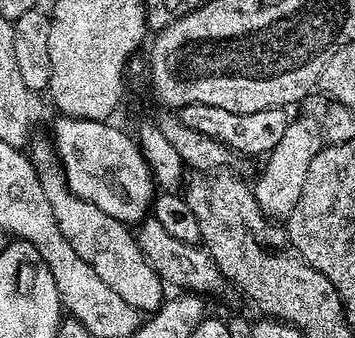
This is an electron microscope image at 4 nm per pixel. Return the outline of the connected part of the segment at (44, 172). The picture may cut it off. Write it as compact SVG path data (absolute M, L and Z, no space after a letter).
M47 139L32 144L28 148L30 162L38 173L44 198L52 208L56 226L60 226L60 234L64 234L68 246L72 246L72 250L76 250L76 254L96 272L97 277L109 288L116 290L116 294L120 294L120 298L124 298L128 306L138 309L142 314L157 312L164 303L164 285L156 270L152 270L152 266L138 249L131 229L121 220L106 216L104 210L82 200L67 187L53 145Z

